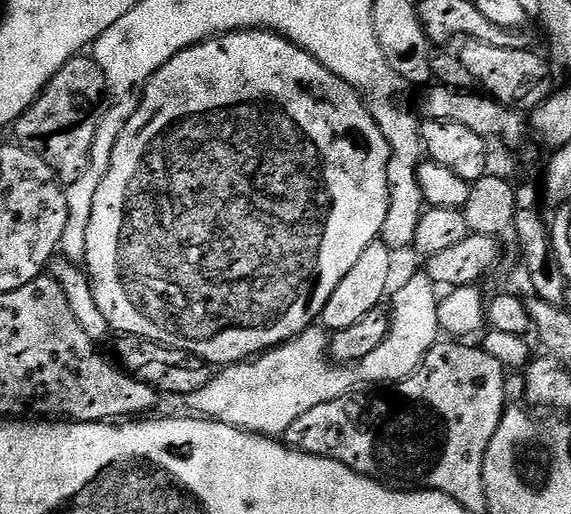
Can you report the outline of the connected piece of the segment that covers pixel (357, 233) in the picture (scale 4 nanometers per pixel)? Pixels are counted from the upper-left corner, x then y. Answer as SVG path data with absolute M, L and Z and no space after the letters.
M231 31L229 35L217 35L215 39L186 48L148 78L138 109L126 129L122 129L122 137L114 145L110 169L94 196L90 229L86 229L84 263L102 317L121 336L141 335L164 347L202 357L213 365L242 363L287 343L319 320L326 301L330 301L330 293L338 289L338 281L354 269L366 245L381 238L390 202L388 162L391 156L386 137L380 135L371 111L357 91L330 73L310 53L276 32Z

